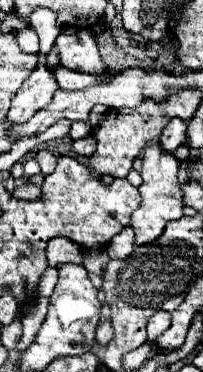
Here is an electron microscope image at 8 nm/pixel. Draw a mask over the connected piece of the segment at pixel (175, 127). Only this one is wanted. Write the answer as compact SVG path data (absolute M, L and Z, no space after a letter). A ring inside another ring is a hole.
M173 118L165 126L159 142L161 142L161 146L163 146L165 152L175 152L177 146L181 146L181 144L187 142L187 122L181 120L181 118Z

